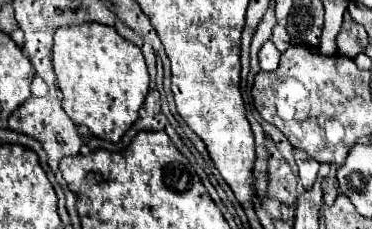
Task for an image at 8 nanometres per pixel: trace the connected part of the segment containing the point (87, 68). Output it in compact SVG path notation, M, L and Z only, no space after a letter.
M86 22L80 26L62 26L54 34L54 72L58 88L64 94L62 108L96 136L118 142L136 122L138 110L148 94L148 68L138 46L130 44L106 24Z

